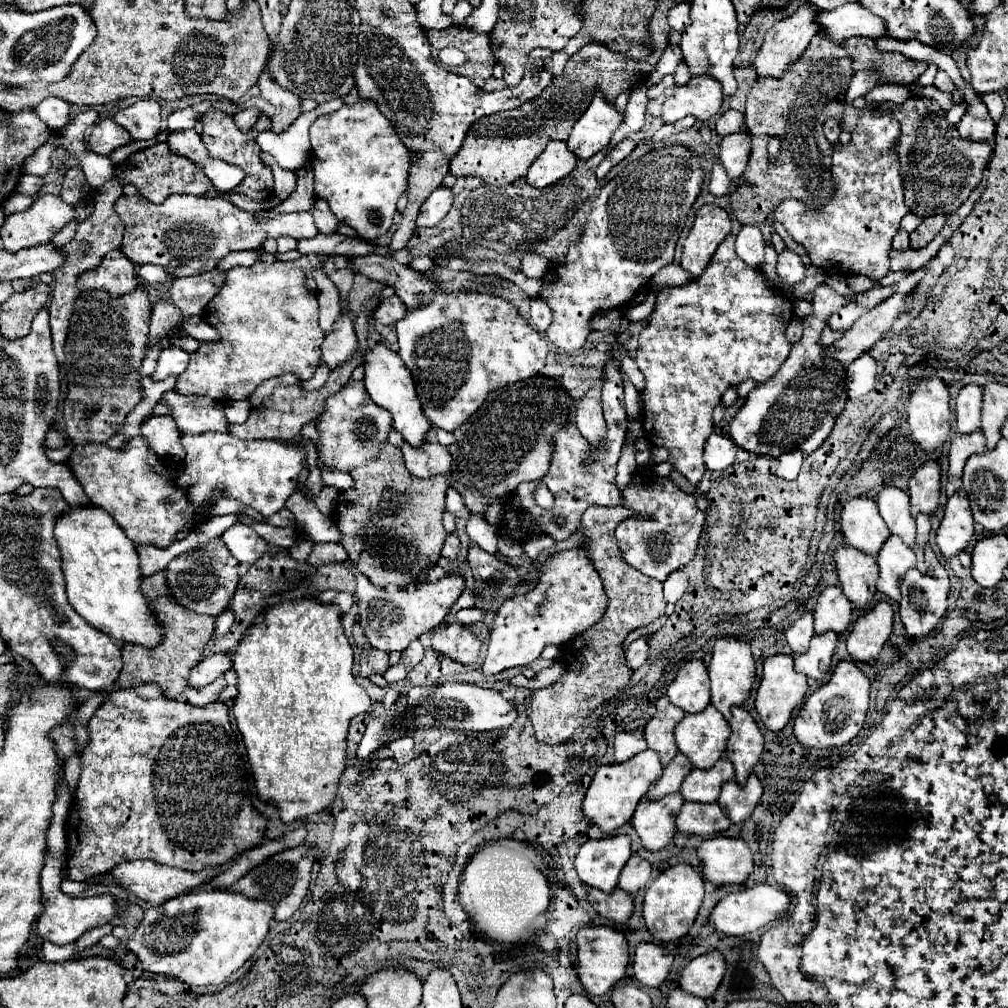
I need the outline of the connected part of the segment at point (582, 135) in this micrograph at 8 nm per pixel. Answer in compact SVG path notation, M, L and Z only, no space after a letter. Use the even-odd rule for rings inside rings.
M597 91L589 109L575 121L571 135L567 139L567 147L577 159L589 159L599 149L609 145L611 135L621 125L623 115L613 109L611 103L605 101L603 93Z

